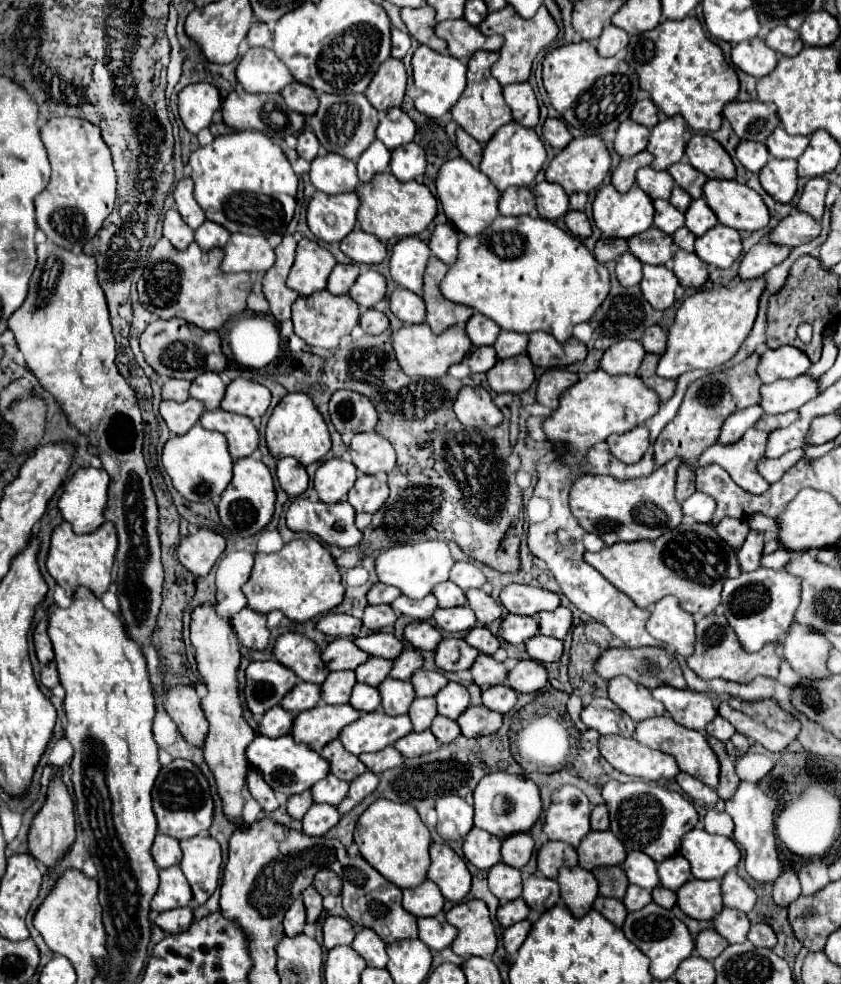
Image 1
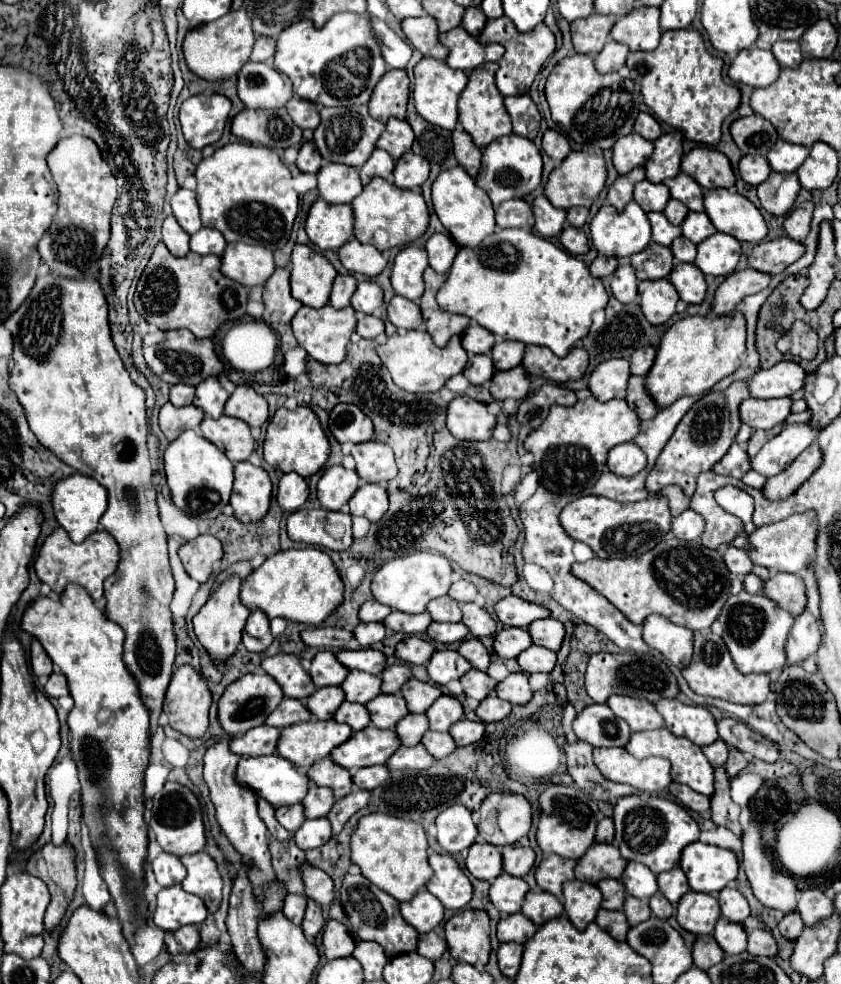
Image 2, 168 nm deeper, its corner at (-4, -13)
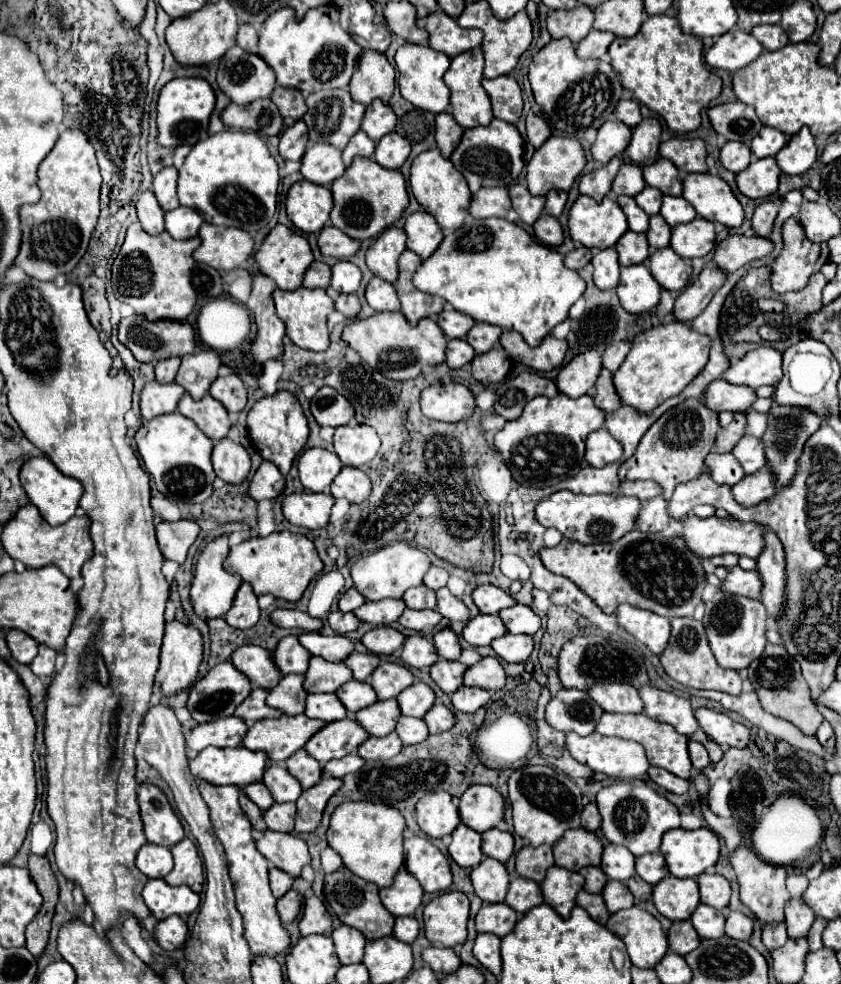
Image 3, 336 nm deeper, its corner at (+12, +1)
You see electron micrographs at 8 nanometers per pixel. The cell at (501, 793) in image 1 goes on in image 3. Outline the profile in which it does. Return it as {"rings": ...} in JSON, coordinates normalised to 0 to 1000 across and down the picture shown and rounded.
{"rings":[[[585,798],[556,800],[547,810],[547,832],[559,842],[576,847],[599,834],[602,816],[599,810]]]}

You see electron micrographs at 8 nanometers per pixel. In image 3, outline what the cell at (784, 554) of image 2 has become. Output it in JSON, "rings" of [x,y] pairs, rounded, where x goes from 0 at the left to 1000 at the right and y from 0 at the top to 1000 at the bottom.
{"rings":[[[820,523],[811,529],[811,534],[813,534],[811,546],[818,552],[818,558],[825,560],[835,568],[859,564],[859,562],[875,562],[875,564],[887,564],[887,566],[899,568],[908,560],[908,540],[904,538],[901,532],[885,532],[885,529],[873,527],[873,525],[830,527],[830,525]]]}

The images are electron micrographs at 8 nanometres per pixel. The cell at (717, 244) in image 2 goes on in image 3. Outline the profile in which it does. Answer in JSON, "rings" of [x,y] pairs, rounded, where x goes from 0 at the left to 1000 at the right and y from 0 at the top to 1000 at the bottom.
{"rings":[[[828,221],[820,227],[799,231],[797,251],[816,263],[828,263],[842,259],[851,251],[849,227],[835,221]]]}

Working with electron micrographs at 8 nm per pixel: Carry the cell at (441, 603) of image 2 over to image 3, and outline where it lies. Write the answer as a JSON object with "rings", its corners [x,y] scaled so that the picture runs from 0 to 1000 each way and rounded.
{"rings":[[[507,595],[490,597],[480,603],[480,613],[485,619],[518,619],[518,603]]]}

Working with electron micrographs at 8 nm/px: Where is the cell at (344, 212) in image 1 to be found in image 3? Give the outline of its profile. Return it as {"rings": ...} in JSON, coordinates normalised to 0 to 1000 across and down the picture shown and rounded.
{"rings":[[[352,184],[340,200],[345,225],[361,237],[378,237],[392,225],[395,196],[385,188]]]}

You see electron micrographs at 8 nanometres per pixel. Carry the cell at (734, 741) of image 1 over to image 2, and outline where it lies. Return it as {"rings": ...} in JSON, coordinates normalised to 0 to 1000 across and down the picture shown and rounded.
{"rings":[[[868,761],[866,773],[863,773],[863,777],[861,777],[863,786],[866,786],[868,790],[873,790],[873,788],[878,788],[878,786],[880,786],[880,784],[882,784],[887,777],[889,777],[889,771],[887,771],[885,767],[875,765],[875,761]]]}

